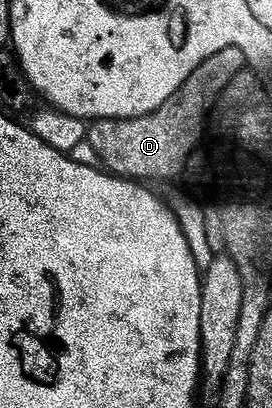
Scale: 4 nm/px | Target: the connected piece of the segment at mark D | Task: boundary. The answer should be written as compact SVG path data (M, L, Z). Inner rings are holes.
M237 49L219 51L219 55L211 55L207 63L203 63L151 115L143 115L135 119L103 119L89 125L87 140L95 151L98 162L112 176L124 177L127 181L153 183L149 181L169 181L172 177L180 178L185 165L198 152L201 136L206 136L211 114L217 104L217 98L223 90L236 79L246 68L245 56Z

